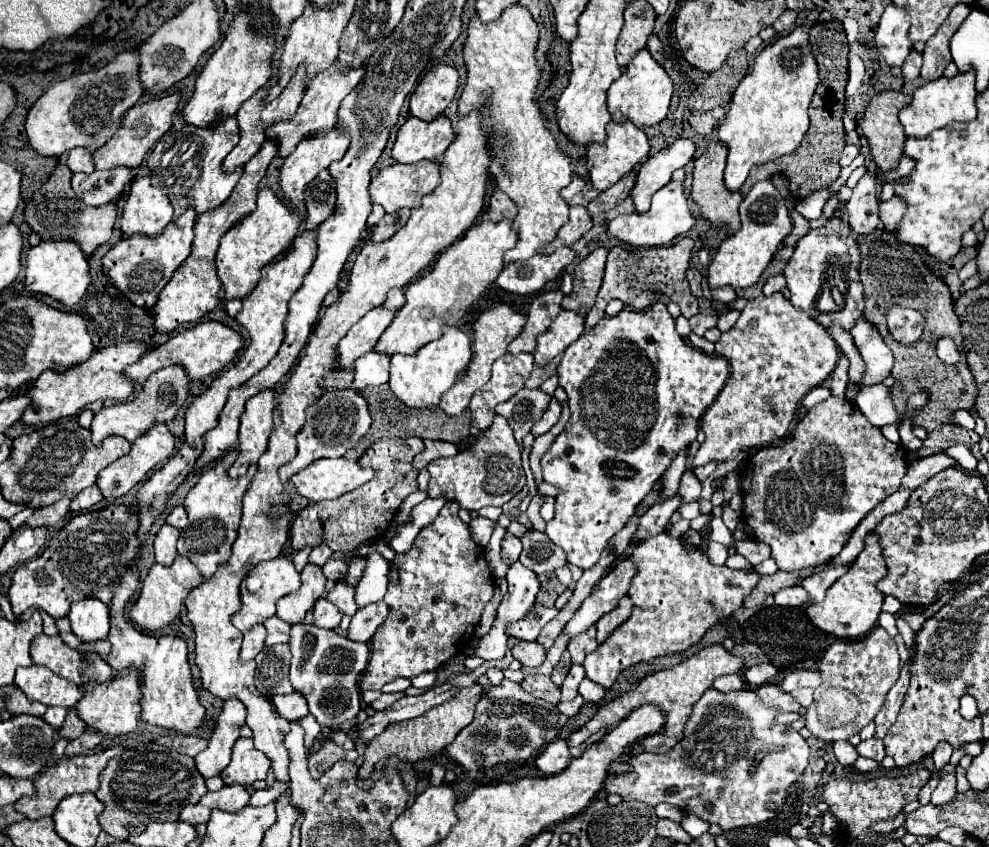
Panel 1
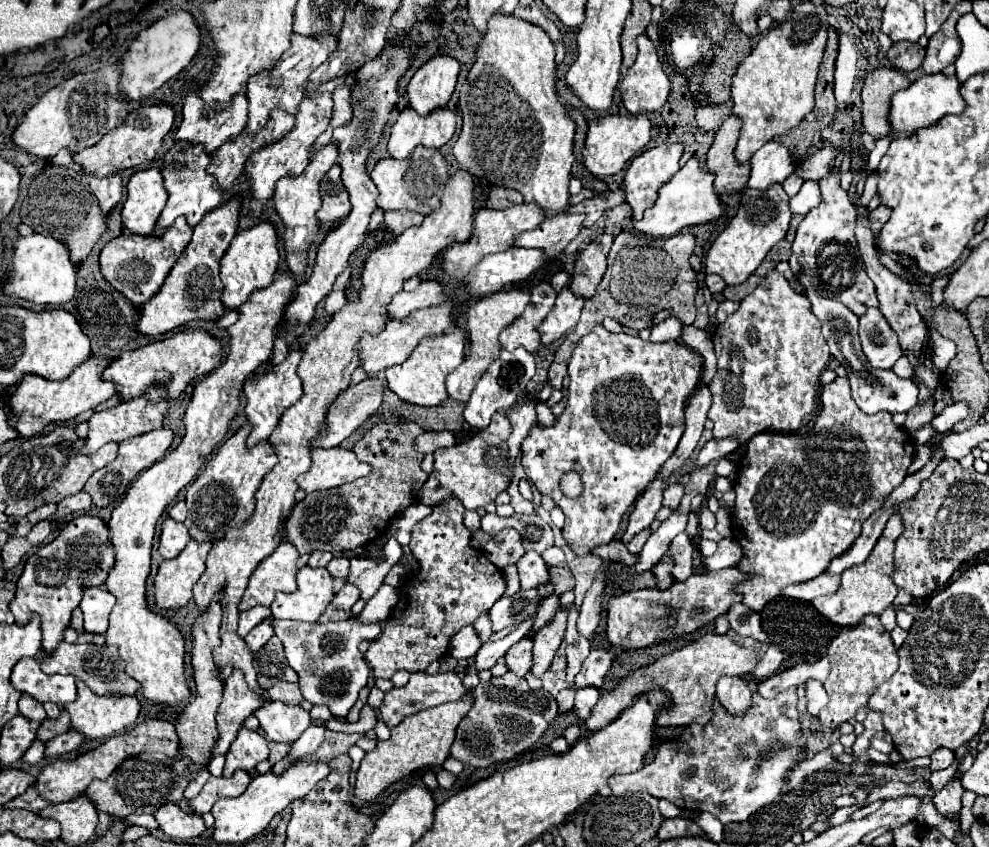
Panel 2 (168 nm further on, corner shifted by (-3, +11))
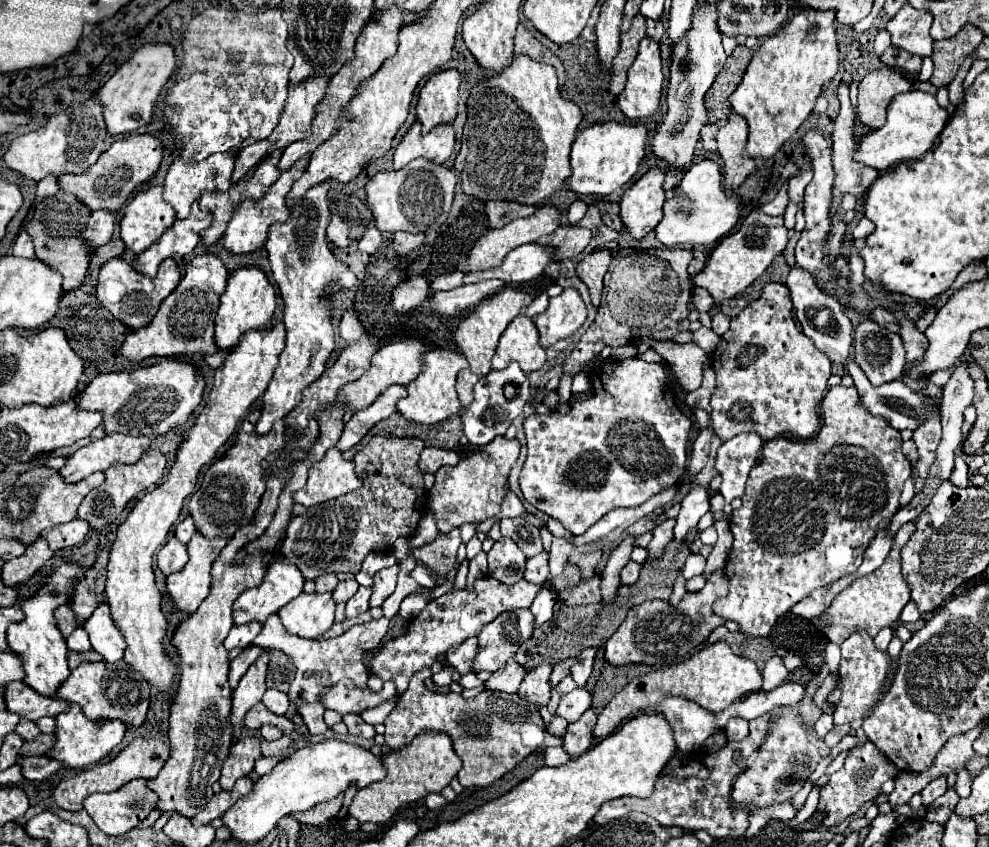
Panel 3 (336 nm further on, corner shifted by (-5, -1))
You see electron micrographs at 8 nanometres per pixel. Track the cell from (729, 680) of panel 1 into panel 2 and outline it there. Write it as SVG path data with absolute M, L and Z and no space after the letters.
M720 678L716 696L732 716L742 716L752 702L752 692L742 678Z

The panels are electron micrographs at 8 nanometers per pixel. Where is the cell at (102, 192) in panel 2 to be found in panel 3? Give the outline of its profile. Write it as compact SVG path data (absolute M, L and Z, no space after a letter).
M94 210L86 230L82 232L82 236L88 240L90 248L98 248L102 244L108 244L114 232L114 220L116 220L116 212L114 210Z

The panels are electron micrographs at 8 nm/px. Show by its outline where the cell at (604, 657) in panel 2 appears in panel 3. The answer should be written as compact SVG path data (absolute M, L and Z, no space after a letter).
M580 686L562 696L556 714L566 718L568 722L576 722L590 706L592 706L592 692L586 686Z

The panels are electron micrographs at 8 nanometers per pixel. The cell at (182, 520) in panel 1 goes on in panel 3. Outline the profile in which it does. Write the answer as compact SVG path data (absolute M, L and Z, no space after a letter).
M184 518L180 524L176 524L176 530L174 530L174 536L180 540L180 542L190 542L190 538L194 536L196 528L194 528L194 522L192 518Z

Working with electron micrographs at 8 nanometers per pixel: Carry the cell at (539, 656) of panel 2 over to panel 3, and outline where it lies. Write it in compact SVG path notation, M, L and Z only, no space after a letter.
M550 662L538 664L522 680L520 690L518 690L518 696L524 698L524 700L528 700L528 702L534 702L536 706L548 704L548 700L550 700L550 682L548 682L550 680L550 674L552 674Z

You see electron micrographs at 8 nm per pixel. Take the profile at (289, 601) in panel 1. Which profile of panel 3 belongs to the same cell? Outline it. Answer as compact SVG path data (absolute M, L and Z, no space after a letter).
M302 592L298 598L294 598L294 602L282 606L278 616L290 634L302 638L318 638L332 626L334 608L336 602L330 592L326 594Z

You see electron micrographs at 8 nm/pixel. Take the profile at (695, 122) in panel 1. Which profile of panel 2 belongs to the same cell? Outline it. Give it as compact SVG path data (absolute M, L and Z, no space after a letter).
M718 104L718 106L704 106L704 108L698 108L696 110L696 120L698 120L698 126L702 130L716 130L724 118L730 114L728 106L726 104Z

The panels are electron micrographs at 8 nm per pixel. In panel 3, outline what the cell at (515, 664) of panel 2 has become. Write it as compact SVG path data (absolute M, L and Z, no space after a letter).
M510 658L510 662L506 662L506 666L502 670L496 670L490 680L486 680L486 688L490 690L502 690L502 692L510 692L514 694L522 682L522 678L526 676L526 670L522 670L516 660Z

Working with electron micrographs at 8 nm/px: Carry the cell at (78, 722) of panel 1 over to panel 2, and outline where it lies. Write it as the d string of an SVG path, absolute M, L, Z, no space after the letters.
M62 710L62 712L60 712L60 716L58 716L56 720L46 718L46 720L38 726L36 738L38 738L38 740L42 740L42 742L46 742L48 738L54 738L54 736L58 736L58 734L66 732L66 730L68 730L68 712L66 712L66 710Z

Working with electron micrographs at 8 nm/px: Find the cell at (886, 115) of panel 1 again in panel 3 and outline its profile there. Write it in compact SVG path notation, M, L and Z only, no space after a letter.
M880 68L870 72L858 86L858 118L870 130L886 124L886 106L896 94L910 92L912 84L898 70Z

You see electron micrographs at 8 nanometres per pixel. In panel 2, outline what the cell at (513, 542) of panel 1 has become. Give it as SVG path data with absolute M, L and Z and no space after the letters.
M504 528L500 530L488 544L486 544L486 556L488 560L496 566L496 568L504 568L508 564L516 564L522 554L524 554L524 546L522 546L522 538L516 530L512 528Z

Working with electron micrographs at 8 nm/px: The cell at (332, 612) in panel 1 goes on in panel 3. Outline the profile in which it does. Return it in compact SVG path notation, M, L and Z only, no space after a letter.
M360 586L358 592L346 602L346 618L354 618L362 612L368 610L368 600L370 600L370 594L372 590L366 588L366 586Z

